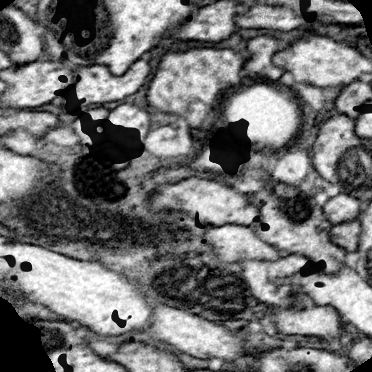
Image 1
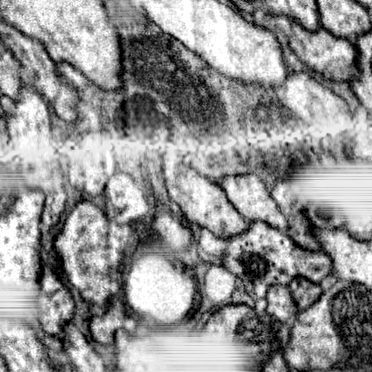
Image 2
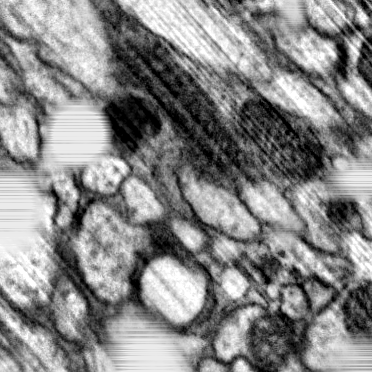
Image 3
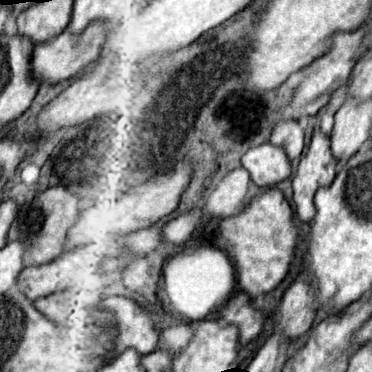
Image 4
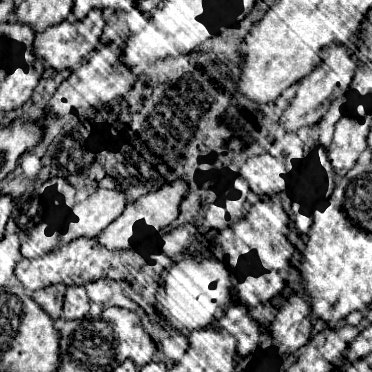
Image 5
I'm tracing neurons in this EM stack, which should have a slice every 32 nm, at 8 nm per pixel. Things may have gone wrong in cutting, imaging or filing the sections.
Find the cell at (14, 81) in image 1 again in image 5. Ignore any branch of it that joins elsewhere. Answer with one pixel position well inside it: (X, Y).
(350, 140)

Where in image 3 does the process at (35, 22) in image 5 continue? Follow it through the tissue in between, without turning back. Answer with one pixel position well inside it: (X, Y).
(327, 14)

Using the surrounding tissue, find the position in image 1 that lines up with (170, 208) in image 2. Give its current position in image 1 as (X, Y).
(203, 172)

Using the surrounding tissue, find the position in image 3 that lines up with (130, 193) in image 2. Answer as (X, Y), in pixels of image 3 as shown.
(143, 194)

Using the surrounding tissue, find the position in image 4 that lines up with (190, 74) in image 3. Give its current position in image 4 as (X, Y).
(181, 65)

